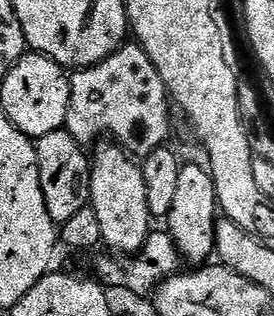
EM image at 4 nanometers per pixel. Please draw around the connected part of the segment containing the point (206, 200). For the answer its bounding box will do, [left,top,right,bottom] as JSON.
[168,164,220,267]

